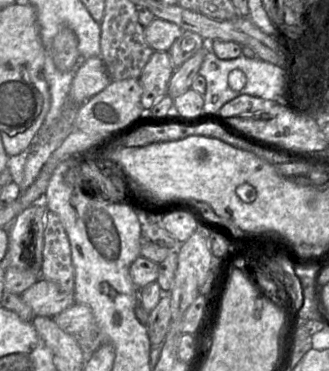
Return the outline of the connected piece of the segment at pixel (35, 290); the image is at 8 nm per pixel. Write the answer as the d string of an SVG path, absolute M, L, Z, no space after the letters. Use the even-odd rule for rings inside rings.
M39 278L21 297L34 316L55 317L75 302L74 294L64 292L56 283L43 278Z

